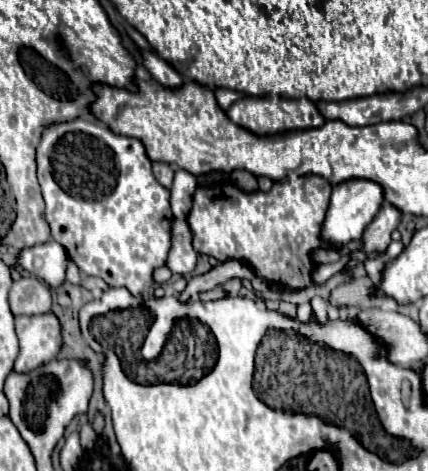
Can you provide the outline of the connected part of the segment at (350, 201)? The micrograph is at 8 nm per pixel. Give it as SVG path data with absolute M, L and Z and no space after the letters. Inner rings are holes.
M353 179L353 183L341 183L341 187L333 187L329 207L321 225L321 239L333 247L345 247L349 241L361 239L369 219L377 215L381 207L381 187L377 183L365 183L365 179Z

